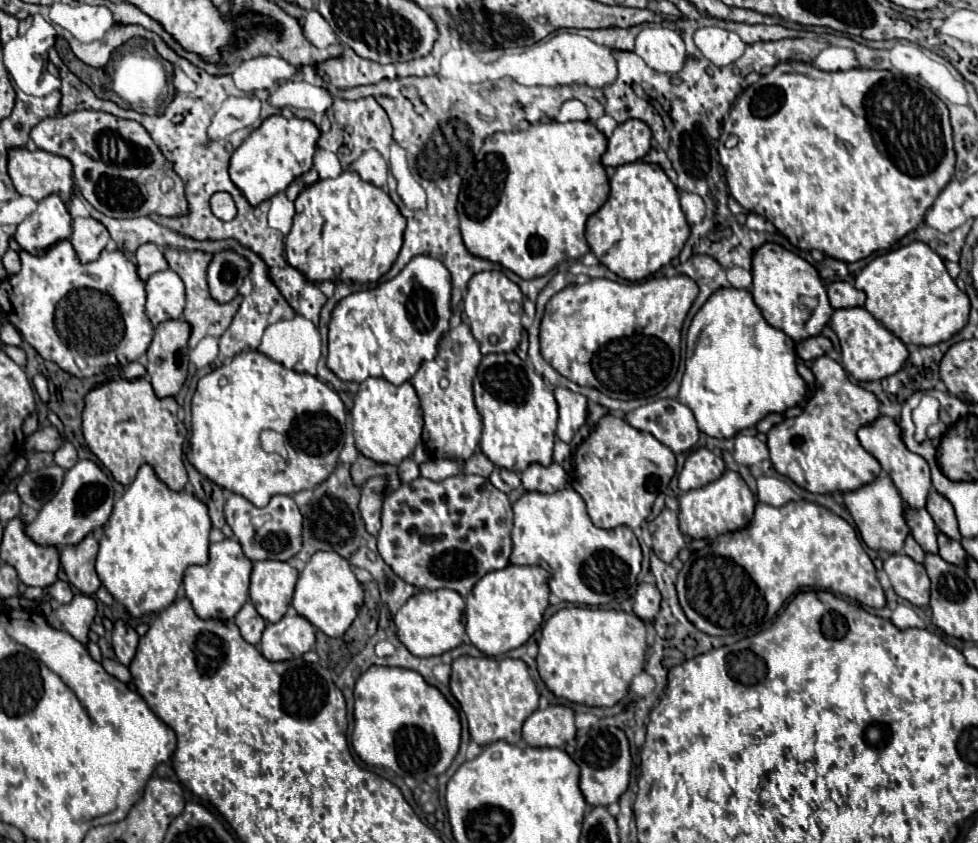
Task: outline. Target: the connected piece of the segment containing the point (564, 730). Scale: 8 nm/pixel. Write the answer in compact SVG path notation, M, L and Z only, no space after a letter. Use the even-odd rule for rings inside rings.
M560 704L532 712L522 728L522 738L532 748L560 748L574 736L574 712Z

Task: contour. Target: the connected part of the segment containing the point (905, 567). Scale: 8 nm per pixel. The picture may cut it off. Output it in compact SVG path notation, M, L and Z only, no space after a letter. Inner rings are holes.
M892 554L884 560L884 572L888 574L894 592L918 608L928 608L930 580L922 564L916 564L904 554Z

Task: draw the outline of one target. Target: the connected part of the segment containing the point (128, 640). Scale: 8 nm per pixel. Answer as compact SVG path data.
M116 622L114 624L114 632L112 632L112 648L116 652L116 660L124 666L132 664L132 658L136 656L136 648L138 648L138 634L124 626L124 622Z

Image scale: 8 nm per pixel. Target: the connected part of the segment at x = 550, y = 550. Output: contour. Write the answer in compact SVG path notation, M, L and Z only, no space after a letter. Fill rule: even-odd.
M564 488L554 494L540 494L540 492L524 492L522 498L514 504L514 528L512 528L512 542L514 550L510 556L510 564L520 566L542 566L548 570L550 592L564 602L572 604L586 604L586 606L604 606L614 598L624 596L634 584L636 576L640 574L642 550L634 536L634 532L626 526L618 526L614 530L596 528L588 514L582 496L574 488Z

